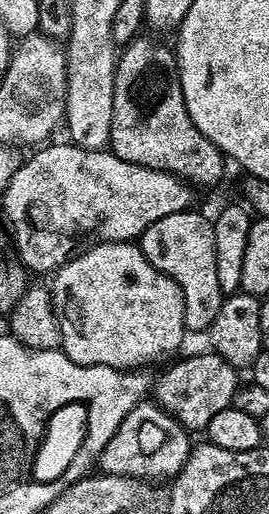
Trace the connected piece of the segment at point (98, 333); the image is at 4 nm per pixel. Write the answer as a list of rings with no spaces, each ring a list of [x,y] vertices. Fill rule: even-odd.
[[[137,243],[98,244],[59,268],[53,273],[52,280],[55,316],[62,335],[60,348],[72,362],[89,368],[138,370],[149,360],[176,351],[182,339],[188,336],[180,290],[170,278],[152,267]]]

